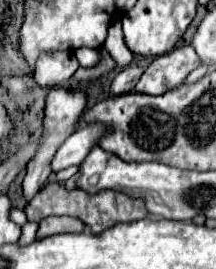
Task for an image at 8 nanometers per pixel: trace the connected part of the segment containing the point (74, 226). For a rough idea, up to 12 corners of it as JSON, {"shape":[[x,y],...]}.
{"shape":[[47,217],[39,223],[37,239],[57,233],[81,233],[75,217]]}

